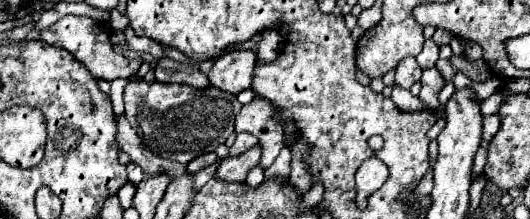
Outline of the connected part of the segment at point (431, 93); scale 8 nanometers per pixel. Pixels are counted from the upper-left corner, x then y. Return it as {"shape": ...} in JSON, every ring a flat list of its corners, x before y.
{"shape":[[435,66,423,70,423,76,421,76,421,94,419,94,421,102,431,106,431,108,439,106,437,96,439,96,443,86,445,86,445,78,441,76,441,72]]}

